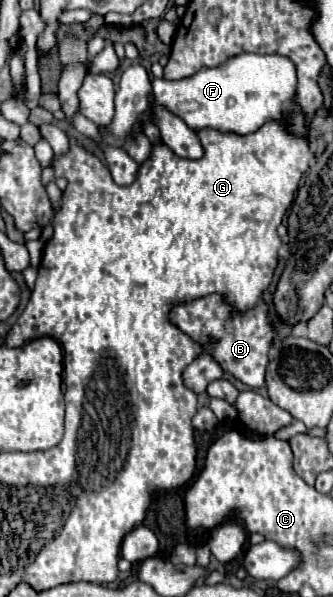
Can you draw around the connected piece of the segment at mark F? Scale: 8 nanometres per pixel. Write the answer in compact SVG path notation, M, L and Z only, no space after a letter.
M240 54L230 58L226 64L218 68L202 68L192 78L182 78L176 82L168 82L164 78L154 78L151 82L152 94L158 104L166 106L172 114L180 116L192 130L202 128L218 128L222 132L250 134L256 132L270 118L282 118L282 112L288 112L288 124L294 134L304 132L304 114L298 104L292 102L296 90L296 68L294 64L278 54Z

